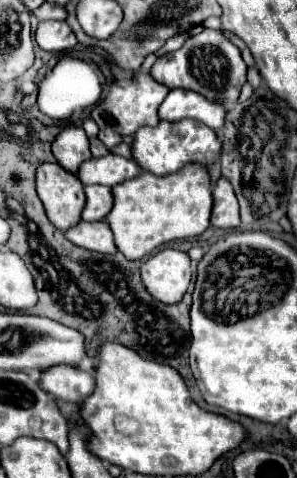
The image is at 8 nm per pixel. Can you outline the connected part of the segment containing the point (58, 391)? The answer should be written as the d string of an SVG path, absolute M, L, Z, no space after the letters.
M53 365L39 375L39 385L53 397L79 405L87 393L91 395L95 377L73 365Z

